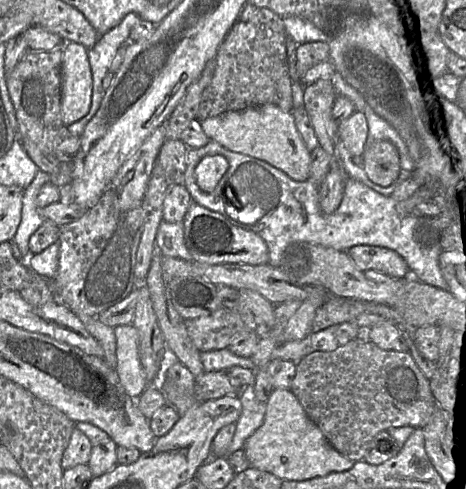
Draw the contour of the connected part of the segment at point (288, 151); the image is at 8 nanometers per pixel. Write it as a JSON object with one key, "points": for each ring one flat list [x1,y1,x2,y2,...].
{"points":[[274,104,229,111,200,122,205,135,226,149,262,160,284,172,294,181,309,179,311,151,300,137,291,112]]}

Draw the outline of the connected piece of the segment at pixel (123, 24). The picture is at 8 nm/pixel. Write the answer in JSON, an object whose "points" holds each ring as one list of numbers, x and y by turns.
{"points":[[128,13,119,24,101,35,96,44,88,49,94,91,92,91,88,113,80,120,66,126,73,135,80,137,88,122,98,111,106,93,103,91,102,80,106,77,118,49,130,41,130,31,140,20,137,13]]}

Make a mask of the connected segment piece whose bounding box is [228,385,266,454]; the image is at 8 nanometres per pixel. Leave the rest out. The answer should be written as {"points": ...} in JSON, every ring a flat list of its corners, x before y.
{"points":[[253,385,239,388,237,395,242,404,242,412,235,423,236,429,228,449,228,454,243,447,246,439,263,423,266,411,265,403,260,403,255,398]]}

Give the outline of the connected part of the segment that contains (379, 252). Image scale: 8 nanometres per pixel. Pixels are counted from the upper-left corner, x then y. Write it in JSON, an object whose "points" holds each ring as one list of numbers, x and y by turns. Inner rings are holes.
{"points":[[357,245,346,252,360,272,375,270,391,278,405,278,409,275,409,269,404,259,388,248]]}

